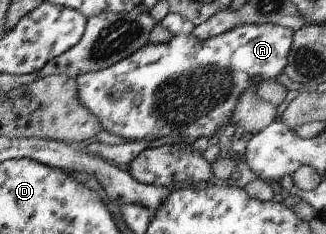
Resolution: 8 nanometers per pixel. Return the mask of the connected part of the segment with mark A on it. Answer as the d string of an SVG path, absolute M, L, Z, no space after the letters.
M244 24L233 27L224 33L205 39L204 41L200 41L193 33L189 33L173 35L166 43L151 44L148 42L132 53L132 55L126 56L110 67L80 74L76 77L79 101L94 114L94 117L101 123L101 129L106 131L106 133L109 132L112 135L118 135L118 137L126 139L127 142L156 141L156 139L164 139L164 137L172 137L172 139L180 139L182 137L183 140L194 141L200 137L212 137L222 127L230 123L241 93L244 93L251 86L258 86L262 81L268 81L268 79L276 80L276 77L285 71L285 67L290 59L290 51L294 43L295 32L293 29L272 24Z

